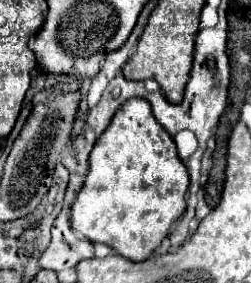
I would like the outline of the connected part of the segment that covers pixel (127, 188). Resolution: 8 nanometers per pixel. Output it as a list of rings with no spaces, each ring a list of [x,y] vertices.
[[[130,98],[114,114],[108,130],[96,140],[90,154],[90,168],[82,190],[72,204],[72,230],[92,242],[102,242],[130,260],[146,260],[152,250],[168,236],[172,222],[186,210],[184,192],[188,188],[188,172],[178,156],[172,136],[156,122],[144,98]]]

